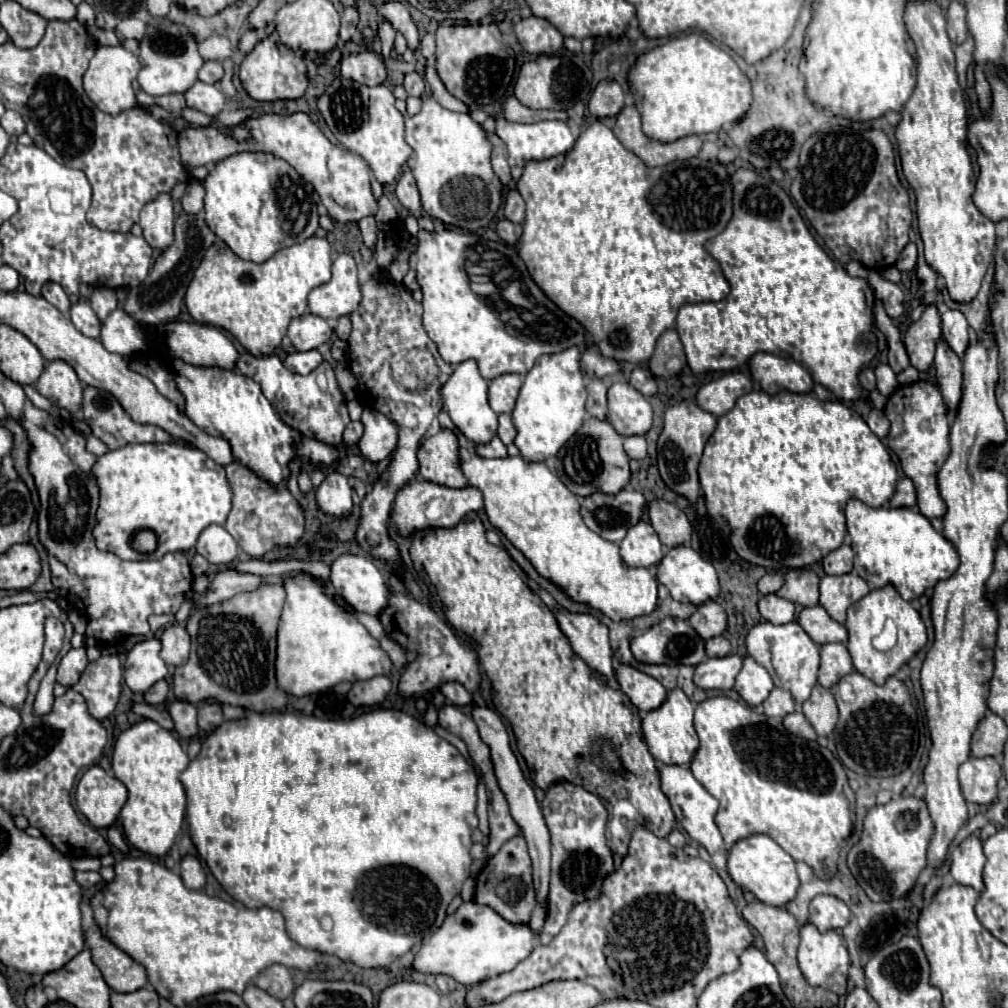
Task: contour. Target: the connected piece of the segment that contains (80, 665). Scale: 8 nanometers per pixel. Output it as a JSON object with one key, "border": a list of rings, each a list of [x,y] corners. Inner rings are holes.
{"border":[[[85,647],[79,649],[71,649],[59,663],[57,669],[57,683],[71,687],[73,683],[77,683],[77,679],[81,677],[81,671],[85,671],[87,667],[87,655],[85,655]]]}

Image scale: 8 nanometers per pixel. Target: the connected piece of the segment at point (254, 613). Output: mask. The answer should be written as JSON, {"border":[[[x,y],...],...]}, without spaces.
{"border":[[[263,583],[255,591],[237,593],[235,597],[211,607],[195,607],[187,619],[187,633],[191,635],[191,655],[185,665],[179,665],[173,673],[173,693],[181,701],[201,703],[207,697],[215,697],[225,705],[237,705],[249,711],[267,713],[285,707],[287,693],[277,687],[275,679],[275,647],[277,647],[277,623],[285,601],[285,589],[279,583]]]}

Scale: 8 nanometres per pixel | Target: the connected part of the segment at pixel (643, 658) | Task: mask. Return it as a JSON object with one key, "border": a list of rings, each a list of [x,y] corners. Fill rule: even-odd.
{"border":[[[667,617],[661,623],[653,625],[645,633],[631,639],[631,653],[639,663],[651,665],[697,665],[705,659],[705,641],[697,631],[683,619]]]}

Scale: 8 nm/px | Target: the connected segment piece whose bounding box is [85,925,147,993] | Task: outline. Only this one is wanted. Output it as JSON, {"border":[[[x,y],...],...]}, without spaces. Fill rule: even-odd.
{"border":[[[91,925],[85,931],[85,943],[91,951],[93,963],[99,967],[103,979],[113,991],[133,993],[147,985],[145,969],[119,947],[115,947],[109,939],[105,939],[97,925]]]}

